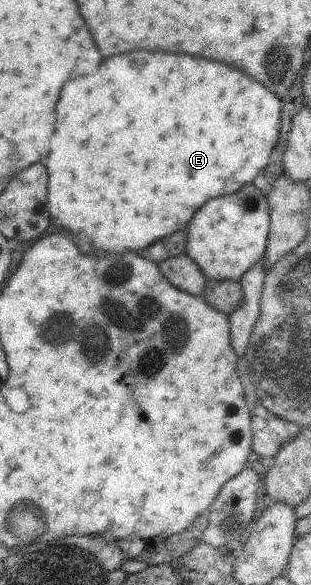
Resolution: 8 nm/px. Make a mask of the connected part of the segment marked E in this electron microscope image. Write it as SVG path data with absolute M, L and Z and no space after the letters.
M132 52L132 54L120 54L120 56L112 56L110 60L104 60L102 66L98 68L98 72L94 76L86 76L86 78L78 78L78 80L68 80L66 86L62 88L62 96L58 100L58 106L56 106L56 128L54 128L54 136L52 136L52 146L50 146L50 156L46 160L46 170L48 170L48 184L47 184L47 207L49 213L51 214L51 223L54 226L62 226L64 230L69 233L72 232L71 238L74 238L73 242L78 242L78 248L82 254L104 254L106 252L114 252L114 254L124 254L124 252L130 252L134 250L135 253L139 253L141 250L168 238L175 232L187 230L188 225L192 218L194 218L195 212L200 210L200 206L204 206L210 198L218 198L222 194L231 195L237 193L244 185L249 185L252 183L254 178L265 170L268 166L268 158L276 146L276 141L278 140L278 134L282 129L282 124L280 120L280 112L282 112L283 101L278 98L273 92L270 92L266 88L266 85L258 84L256 80L248 78L246 74L242 74L240 70L232 70L224 64L214 64L214 62L208 62L204 58L192 58L192 56L170 56L170 54L154 54L154 52Z

